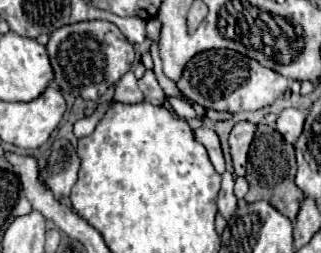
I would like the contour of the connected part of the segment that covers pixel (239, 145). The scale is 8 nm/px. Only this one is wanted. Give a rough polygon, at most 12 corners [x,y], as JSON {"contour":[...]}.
{"contour":[[239,122],[231,130],[229,148],[235,174],[243,176],[247,152],[257,126]]}

